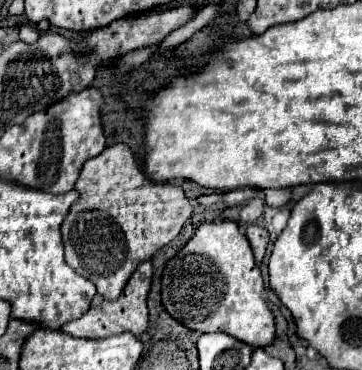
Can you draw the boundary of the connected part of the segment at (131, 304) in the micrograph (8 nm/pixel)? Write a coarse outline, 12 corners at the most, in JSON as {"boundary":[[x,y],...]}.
{"boundary":[[144,260],[122,296],[104,300],[62,330],[76,338],[140,336],[148,326],[152,262]]}

